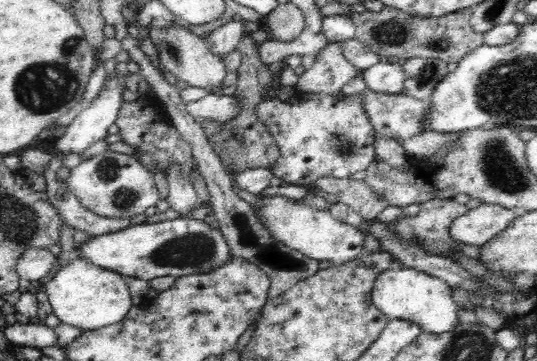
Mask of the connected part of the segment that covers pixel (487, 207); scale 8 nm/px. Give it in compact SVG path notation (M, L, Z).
M481 204L454 219L449 231L455 241L479 246L509 227L519 213L500 205Z

